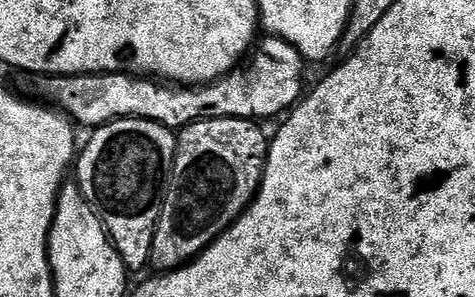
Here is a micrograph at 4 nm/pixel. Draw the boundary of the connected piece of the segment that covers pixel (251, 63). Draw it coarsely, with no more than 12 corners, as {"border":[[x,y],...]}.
{"border":[[266,38],[211,84],[26,74],[23,97],[86,130],[263,122],[303,99],[304,61]]}

